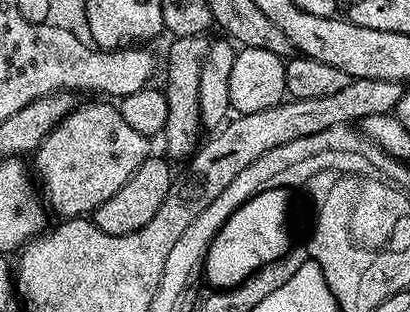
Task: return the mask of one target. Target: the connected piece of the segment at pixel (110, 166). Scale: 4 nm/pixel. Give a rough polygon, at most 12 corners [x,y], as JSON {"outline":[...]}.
{"outline":[[106,100],[79,105],[32,170],[62,220],[93,215],[152,154]]}

